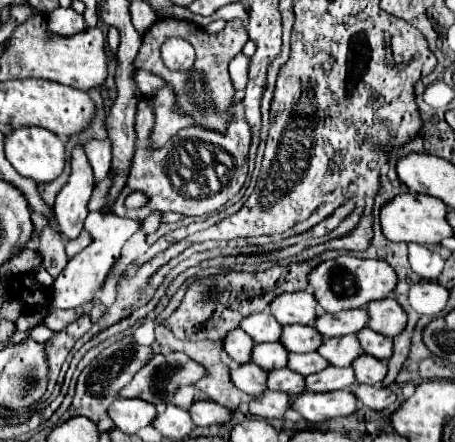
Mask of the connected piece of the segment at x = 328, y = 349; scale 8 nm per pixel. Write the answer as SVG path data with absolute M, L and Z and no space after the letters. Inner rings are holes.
M348 335L348 337L332 337L332 339L324 339L324 345L320 345L318 351L330 365L336 367L348 367L358 355L362 355L362 347L356 339L356 335Z

